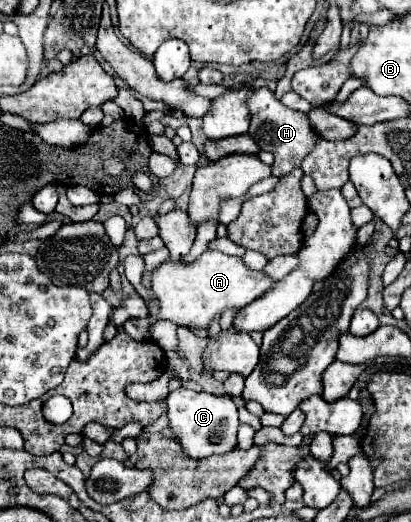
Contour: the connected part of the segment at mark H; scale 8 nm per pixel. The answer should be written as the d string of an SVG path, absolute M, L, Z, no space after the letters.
M259 87L249 93L247 109L251 113L251 137L257 141L259 149L271 151L275 157L273 175L281 177L287 171L299 167L307 151L311 151L311 147L317 141L317 135L311 131L311 125L307 123L307 115L285 107L279 99L275 99L275 95L267 87Z

